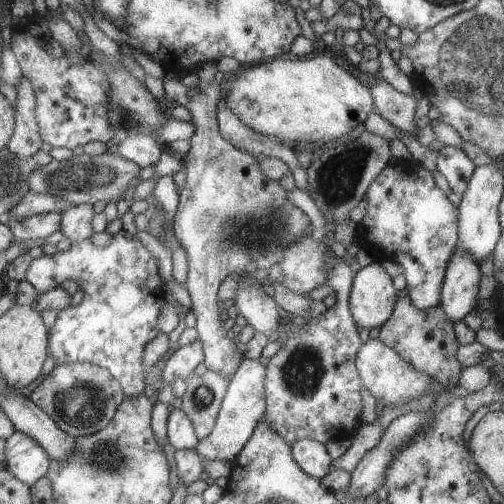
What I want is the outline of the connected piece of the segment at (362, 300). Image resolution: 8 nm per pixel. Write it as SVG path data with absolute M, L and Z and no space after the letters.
M377 258L355 274L349 296L349 310L355 324L369 331L388 321L397 300L393 278L380 262Z

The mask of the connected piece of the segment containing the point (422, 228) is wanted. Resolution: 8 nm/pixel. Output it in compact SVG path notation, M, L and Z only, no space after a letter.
M397 159L395 164L388 164L374 178L364 194L364 201L365 215L360 223L367 235L368 248L404 268L406 290L415 308L426 310L439 305L448 262L458 248L459 210L436 185L433 173L413 159Z

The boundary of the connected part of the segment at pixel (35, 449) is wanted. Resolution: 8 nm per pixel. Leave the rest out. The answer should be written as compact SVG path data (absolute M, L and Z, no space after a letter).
M15 431L5 440L7 469L22 483L32 487L47 476L50 458L34 438Z

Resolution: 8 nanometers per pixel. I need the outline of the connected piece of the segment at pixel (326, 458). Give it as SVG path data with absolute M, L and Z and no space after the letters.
M311 439L296 440L290 444L294 461L308 476L322 480L331 471L332 459L325 444Z

